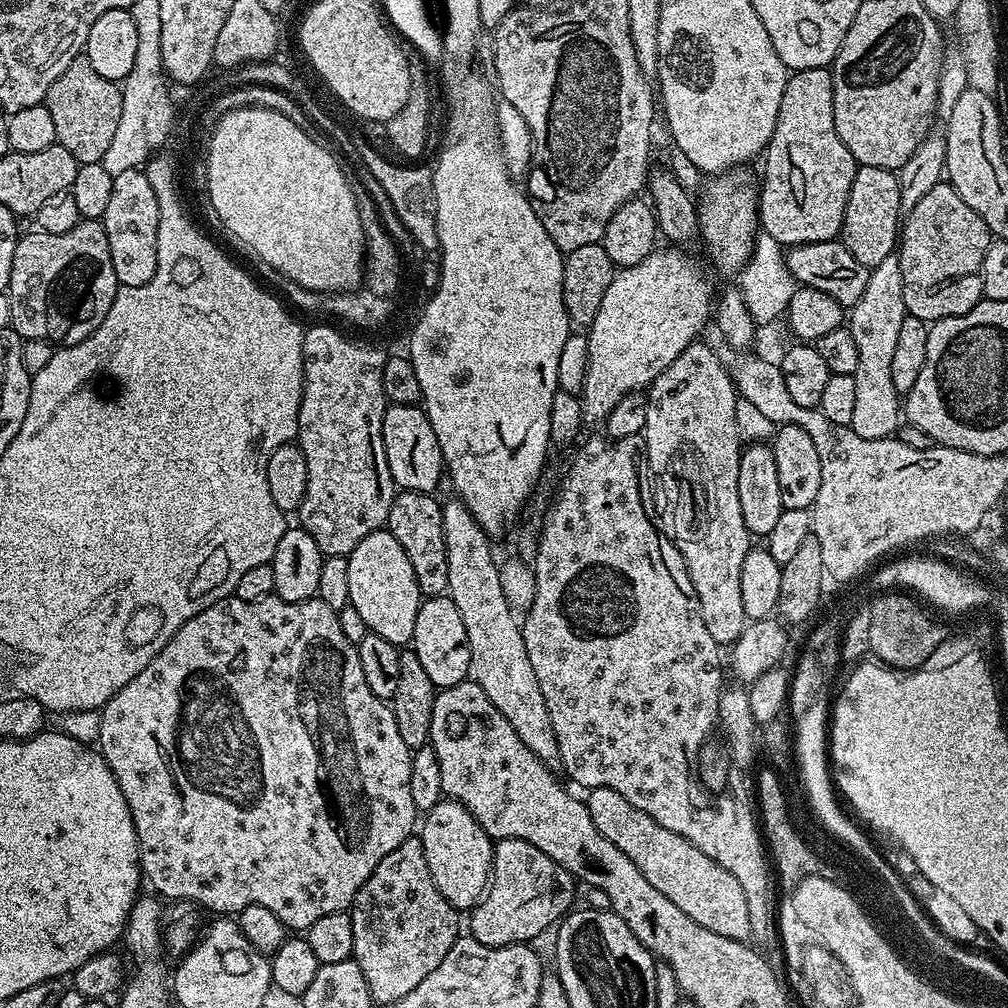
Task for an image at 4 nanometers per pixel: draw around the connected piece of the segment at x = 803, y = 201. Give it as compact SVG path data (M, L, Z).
M828 68L789 75L776 129L763 160L764 180L762 176L758 188L763 233L783 246L837 239L858 165L836 133L832 73Z

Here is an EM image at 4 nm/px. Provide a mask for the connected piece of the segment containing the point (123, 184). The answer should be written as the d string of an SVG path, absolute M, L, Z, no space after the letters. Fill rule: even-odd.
M135 168L113 176L113 190L102 223L110 242L110 262L114 262L116 283L121 288L146 286L158 270L158 198L150 186L147 171Z

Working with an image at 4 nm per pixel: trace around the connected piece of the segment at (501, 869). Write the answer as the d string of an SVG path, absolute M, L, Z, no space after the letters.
M497 840L492 850L492 875L487 892L481 898L479 904L471 909L466 920L466 928L470 935L486 946L506 946L507 944L522 944L532 942L535 936L540 936L548 927L555 925L557 921L568 915L573 907L572 899L577 899L577 881L572 873L565 868L559 868L538 846L530 846L525 840Z

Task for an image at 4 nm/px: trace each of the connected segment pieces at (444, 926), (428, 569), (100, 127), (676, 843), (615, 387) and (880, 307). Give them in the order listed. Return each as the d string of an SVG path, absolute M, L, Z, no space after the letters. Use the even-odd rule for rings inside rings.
M416 834L408 836L398 850L390 850L390 854L374 866L374 874L366 878L352 899L350 915L354 926L352 955L370 986L373 1001L380 1006L406 998L406 994L410 994L410 990L414 990L414 986L418 986L418 982L422 982L422 978L426 978L426 974L432 973L438 962L446 958L450 946L454 946L456 937L462 932L461 913L452 908L450 902L442 898L438 886L434 886L430 866L426 866L426 850L422 850L422 842Z
M397 491L394 502L390 506L390 514L386 525L387 531L398 538L398 546L406 550L406 558L410 558L410 566L414 566L414 574L418 582L421 597L443 596L448 591L448 567L446 566L446 538L442 530L442 504L435 495L426 492Z
M81 54L74 58L74 62L70 62L70 66L66 66L66 70L62 70L62 74L58 74L58 78L54 78L54 86L50 86L43 103L50 110L50 118L54 122L56 143L66 146L66 150L74 154L77 165L101 163L118 130L118 118L122 118L121 85L110 78L102 78L102 74L90 66L87 55Z
M593 788L587 793L586 803L590 818L594 818L594 826L598 826L598 830L606 834L606 838L610 838L610 842L614 842L614 846L618 846L618 850L638 866L638 870L642 870L646 882L650 882L654 890L666 894L682 914L694 918L698 926L714 930L714 934L742 941L751 937L746 894L742 894L742 882L738 882L730 870L722 870L714 858L706 858L706 854L702 854L698 846L686 842L682 834L674 834L674 830L658 826L650 814L642 814L638 806L630 806L618 790Z
M665 247L665 252L654 250L638 266L621 268L602 297L602 306L594 314L588 337L588 365L586 382L582 393L584 415L590 421L603 421L622 398L639 393L652 385L658 377L686 350L686 346L697 343L700 331L709 327L714 316L714 292L704 272L691 260L684 250Z
M893 254L878 262L868 273L866 290L862 298L850 310L846 327L858 346L858 370L854 382L854 418L850 427L854 434L871 440L891 437L902 424L902 396L890 378L890 362L894 359L894 346L898 342L898 330L902 330L905 318L902 298L902 266L899 255Z

